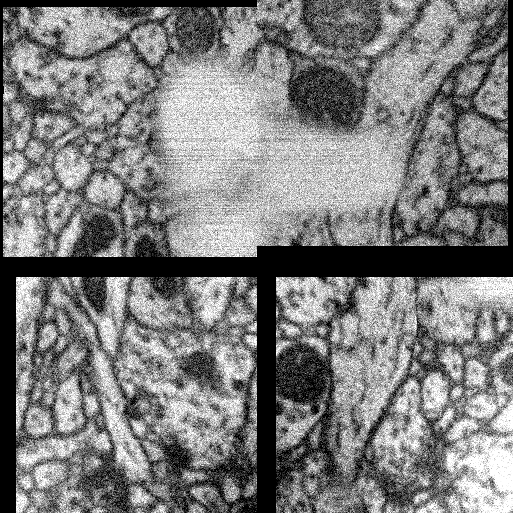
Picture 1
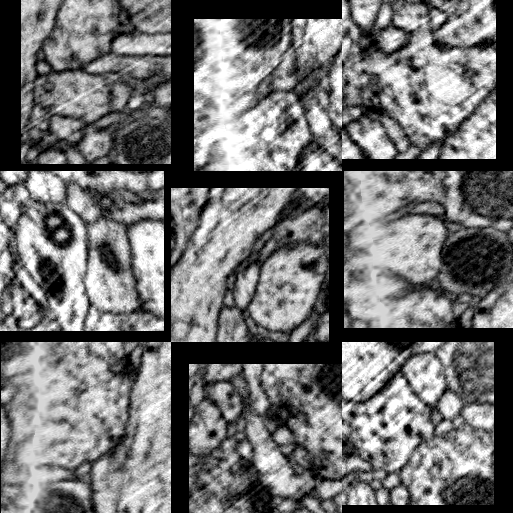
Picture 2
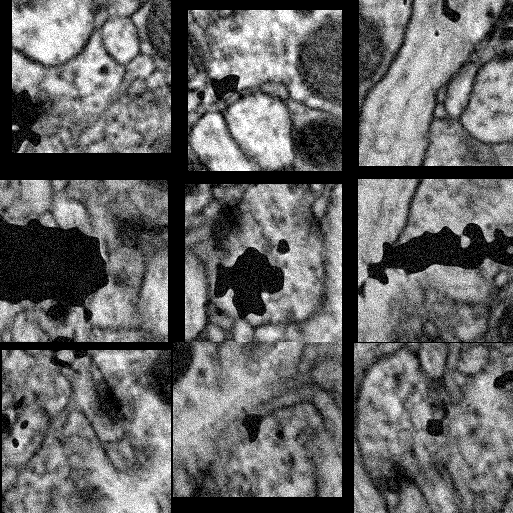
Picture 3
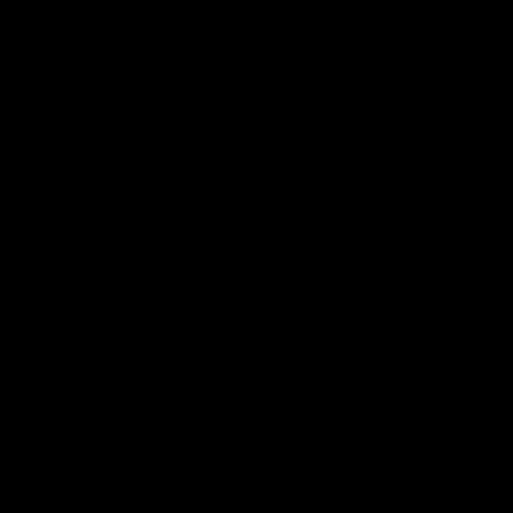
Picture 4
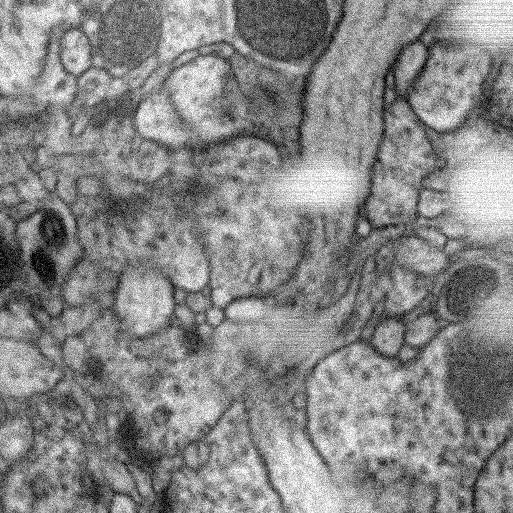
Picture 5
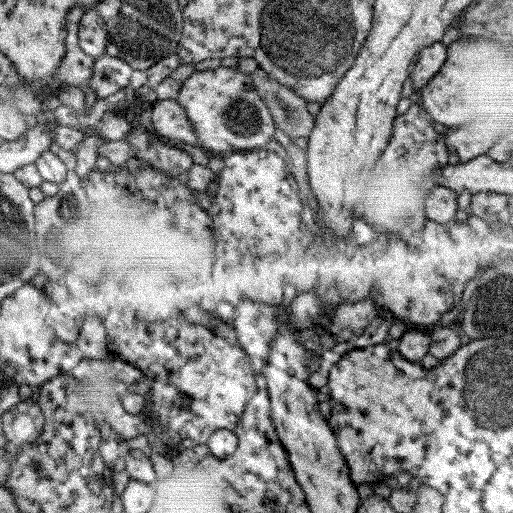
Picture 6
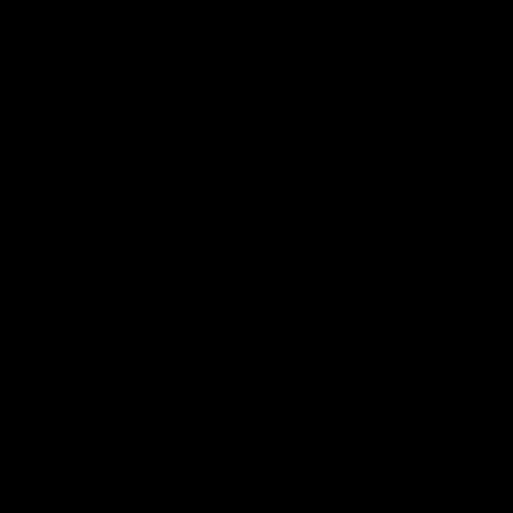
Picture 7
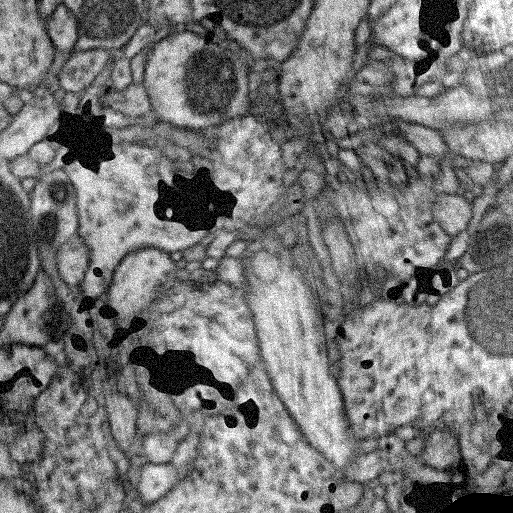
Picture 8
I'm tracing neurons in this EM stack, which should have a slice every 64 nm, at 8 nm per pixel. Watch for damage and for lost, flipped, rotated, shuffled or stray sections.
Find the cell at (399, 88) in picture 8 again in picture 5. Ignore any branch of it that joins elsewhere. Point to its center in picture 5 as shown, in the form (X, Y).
(459, 149)

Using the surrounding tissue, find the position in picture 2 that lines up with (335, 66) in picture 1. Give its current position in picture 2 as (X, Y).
(495, 232)

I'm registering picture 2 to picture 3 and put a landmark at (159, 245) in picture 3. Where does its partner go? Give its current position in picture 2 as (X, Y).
(143, 221)

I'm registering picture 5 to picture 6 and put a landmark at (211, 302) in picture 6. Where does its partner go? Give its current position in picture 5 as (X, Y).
(193, 325)

